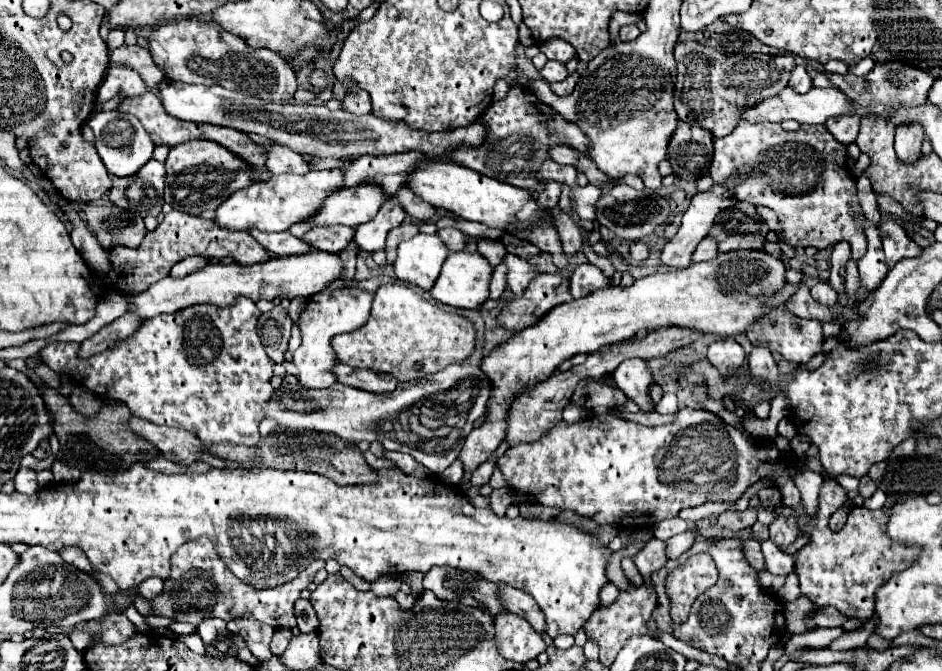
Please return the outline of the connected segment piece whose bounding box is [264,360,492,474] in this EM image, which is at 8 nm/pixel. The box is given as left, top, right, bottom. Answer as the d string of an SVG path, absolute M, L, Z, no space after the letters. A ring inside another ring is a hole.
M464 360L464 362L448 364L442 372L424 376L422 380L410 380L406 384L398 384L398 388L394 392L384 392L384 394L362 392L358 388L342 386L338 382L332 384L330 388L322 388L322 390L306 390L302 386L298 386L298 390L278 390L266 402L264 418L272 418L280 430L332 432L348 442L350 440L352 442L380 440L386 450L410 454L420 464L424 464L428 470L440 474L458 458L462 444L472 430L474 420L486 412L490 392L492 392L490 378L482 372L480 364L472 364L470 360Z

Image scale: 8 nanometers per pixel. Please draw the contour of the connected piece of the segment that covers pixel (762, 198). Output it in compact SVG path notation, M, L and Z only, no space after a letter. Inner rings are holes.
M740 120L732 134L714 140L714 160L710 166L710 176L716 184L728 184L736 180L734 194L750 204L762 204L776 212L780 230L776 236L788 246L814 246L826 248L840 240L852 246L852 258L860 260L866 254L866 234L864 234L864 212L856 196L856 180L850 174L846 146L838 144L826 126L802 126L796 132L782 130L780 124L750 124Z

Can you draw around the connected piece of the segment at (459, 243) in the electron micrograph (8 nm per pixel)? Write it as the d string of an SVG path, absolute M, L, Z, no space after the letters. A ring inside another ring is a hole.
M440 228L438 230L438 238L446 244L446 248L450 252L458 252L458 250L464 250L466 248L464 234L458 228Z

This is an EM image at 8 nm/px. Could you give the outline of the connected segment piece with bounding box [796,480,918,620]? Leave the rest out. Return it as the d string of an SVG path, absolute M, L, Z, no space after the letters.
M824 482L818 498L818 514L806 516L806 524L800 524L800 532L812 536L812 540L798 550L796 556L796 574L800 578L800 590L816 606L834 606L850 618L868 620L874 614L874 594L876 590L892 576L892 572L904 570L912 564L918 554L918 548L906 548L898 542L892 542L886 536L888 516L882 510L868 510L854 506L848 514L848 522L842 530L834 532L828 526L830 516L846 504L846 490L838 482Z

